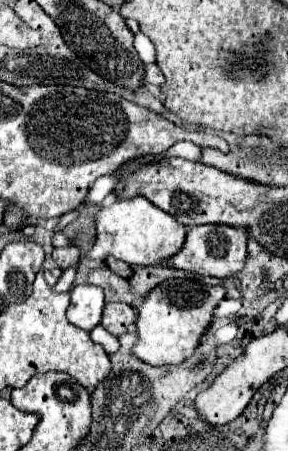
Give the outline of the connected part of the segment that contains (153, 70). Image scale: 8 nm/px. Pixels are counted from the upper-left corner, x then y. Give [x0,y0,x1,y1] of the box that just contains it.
[145,65,165,85]

